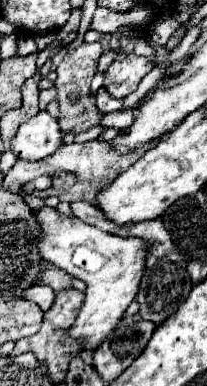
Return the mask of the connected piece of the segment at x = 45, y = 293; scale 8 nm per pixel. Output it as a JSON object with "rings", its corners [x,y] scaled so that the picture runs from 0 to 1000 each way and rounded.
{"rings":[[[145,741],[126,756],[106,756],[106,772],[184,788],[193,803],[222,808],[261,782],[261,751],[242,741]]]}

